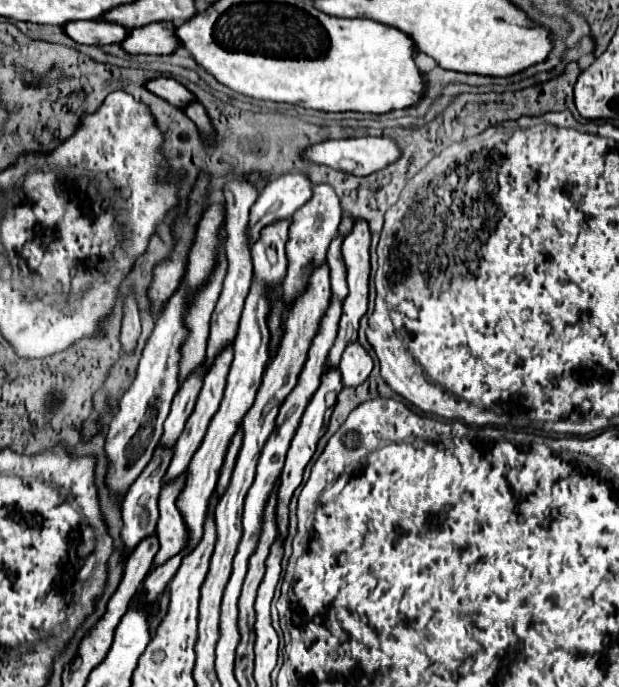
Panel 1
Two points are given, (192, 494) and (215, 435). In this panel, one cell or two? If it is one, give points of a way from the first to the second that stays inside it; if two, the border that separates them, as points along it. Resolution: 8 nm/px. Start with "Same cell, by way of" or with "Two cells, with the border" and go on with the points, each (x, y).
Same cell, by way of (204, 465)

